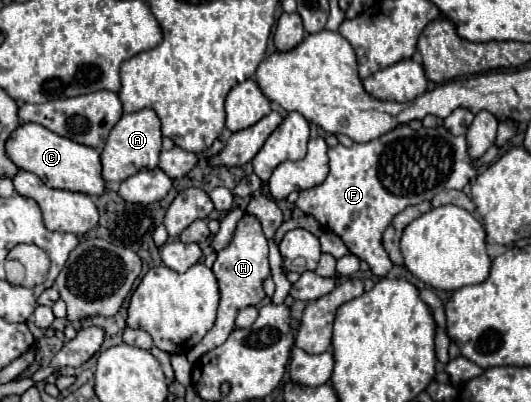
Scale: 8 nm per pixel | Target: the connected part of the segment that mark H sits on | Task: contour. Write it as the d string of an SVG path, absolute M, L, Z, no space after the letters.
M244 215L238 221L238 227L234 231L232 241L222 251L218 251L218 257L216 257L216 263L214 263L212 271L214 271L214 275L218 279L218 287L220 287L218 317L216 317L214 327L206 333L206 337L188 351L186 357L188 357L190 363L198 361L210 349L222 345L228 339L228 335L234 331L234 319L236 319L236 313L240 309L250 307L250 305L258 305L266 297L264 289L262 289L262 283L270 275L270 267L268 267L268 239L262 233L262 225L260 225L260 221L254 215Z

